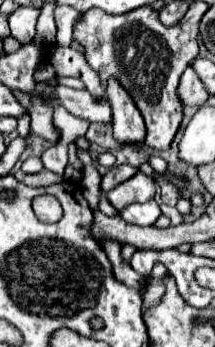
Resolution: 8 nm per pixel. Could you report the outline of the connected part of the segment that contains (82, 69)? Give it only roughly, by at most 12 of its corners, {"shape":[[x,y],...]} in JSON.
{"shape":[[56,45],[50,63],[58,75],[78,77],[92,97],[106,97],[98,73],[72,47]]}

